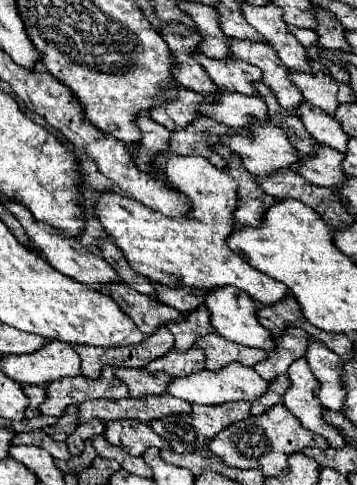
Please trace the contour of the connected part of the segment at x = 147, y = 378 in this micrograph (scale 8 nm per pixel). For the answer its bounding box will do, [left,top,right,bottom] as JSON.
[114,367,170,397]

